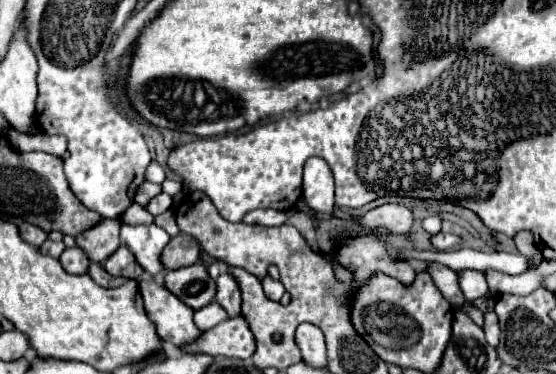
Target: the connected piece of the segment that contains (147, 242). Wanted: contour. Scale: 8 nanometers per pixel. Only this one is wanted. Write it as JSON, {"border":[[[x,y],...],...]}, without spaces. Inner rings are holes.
{"border":[[[122,224],[120,236],[122,236],[122,242],[132,250],[134,258],[146,272],[158,274],[164,270],[160,256],[164,246],[170,242],[170,236],[162,228],[158,228],[156,224],[150,224],[150,226]]]}

